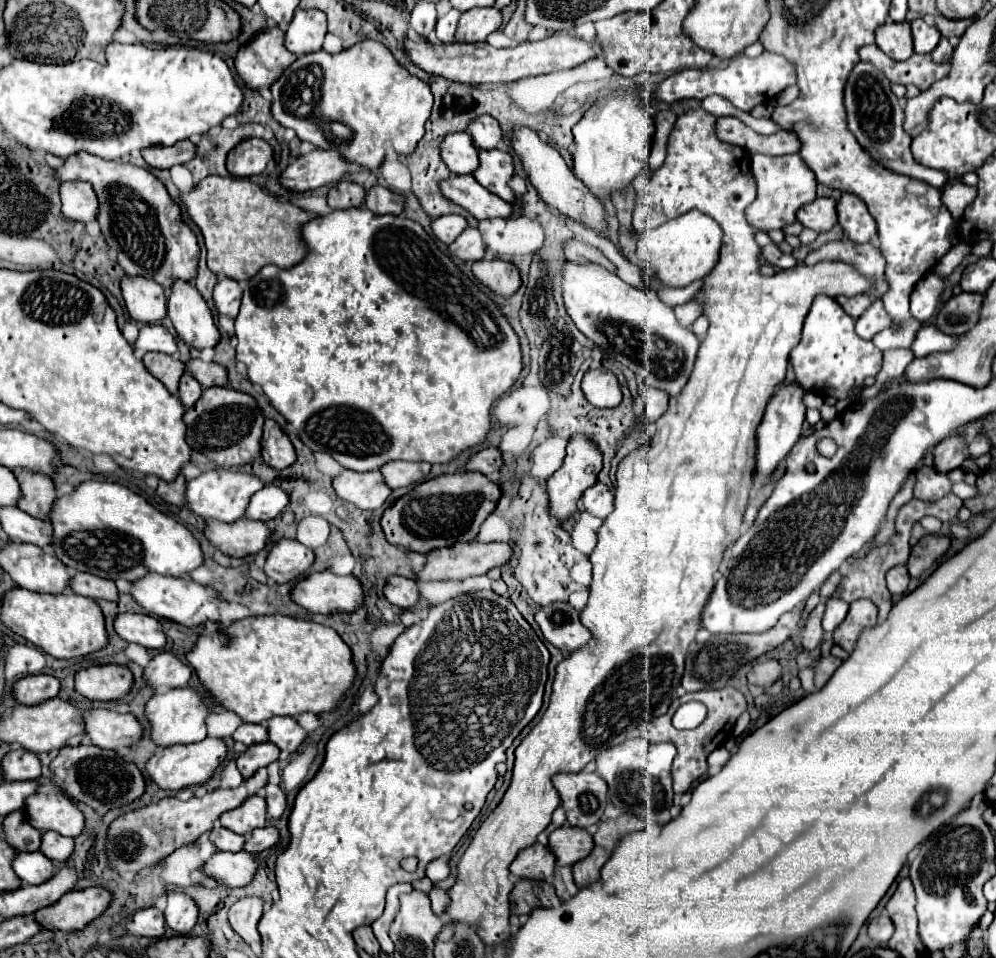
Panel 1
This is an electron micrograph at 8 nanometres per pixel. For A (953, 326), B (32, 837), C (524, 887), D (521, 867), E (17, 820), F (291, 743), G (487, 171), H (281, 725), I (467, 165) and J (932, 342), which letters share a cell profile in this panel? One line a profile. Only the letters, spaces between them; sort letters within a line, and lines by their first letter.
A
B E
C
D
F H
G
I
J

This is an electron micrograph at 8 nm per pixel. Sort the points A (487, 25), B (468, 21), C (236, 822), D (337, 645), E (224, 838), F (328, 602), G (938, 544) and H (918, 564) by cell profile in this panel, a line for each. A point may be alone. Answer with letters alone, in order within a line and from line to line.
A B
C
D
E
F
G H

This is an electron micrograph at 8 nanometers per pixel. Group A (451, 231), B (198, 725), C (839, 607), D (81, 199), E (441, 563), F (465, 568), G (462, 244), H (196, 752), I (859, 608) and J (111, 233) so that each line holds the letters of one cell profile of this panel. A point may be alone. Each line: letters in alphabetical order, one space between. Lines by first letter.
A
B
C
D
E F
G
H
I
J

